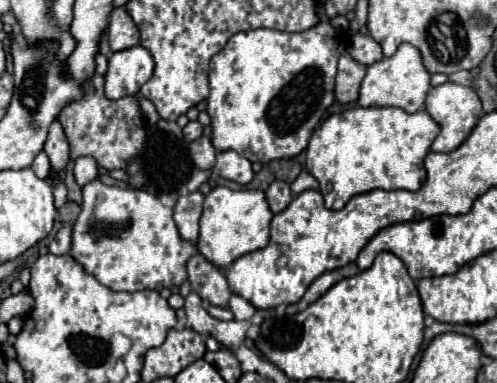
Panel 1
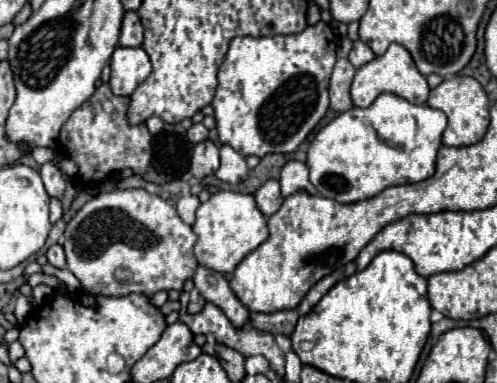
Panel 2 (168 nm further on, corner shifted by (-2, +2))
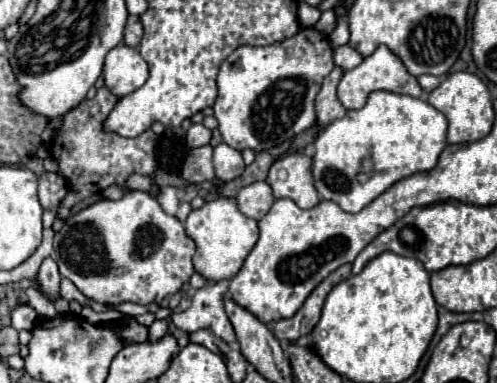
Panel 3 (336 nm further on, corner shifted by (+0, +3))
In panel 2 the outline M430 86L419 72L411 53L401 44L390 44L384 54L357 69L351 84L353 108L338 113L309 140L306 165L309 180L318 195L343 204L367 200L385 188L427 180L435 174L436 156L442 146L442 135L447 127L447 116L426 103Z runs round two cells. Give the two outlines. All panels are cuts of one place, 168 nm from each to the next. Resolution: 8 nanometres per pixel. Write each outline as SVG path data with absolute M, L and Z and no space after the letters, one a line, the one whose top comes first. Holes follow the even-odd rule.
M390 44L389 49L384 54L376 56L374 60L357 69L351 84L351 99L353 105L360 108L367 108L373 104L380 94L395 94L411 102L411 104L426 104L429 99L430 86L427 78L419 72L411 53L401 44Z
M380 94L374 100L373 104L370 104L367 108L360 108L354 105L351 110L338 113L337 117L333 118L326 125L322 125L321 129L311 136L308 145L307 160L305 162L309 168L309 180L315 185L318 195L343 204L352 204L352 202L359 202L359 200L367 200L367 198L377 196L377 194L383 192L385 188L389 188L390 186L423 182L423 180L431 178L435 174L436 156L442 146L442 135L447 127L447 123L447 116L445 116L444 112L431 108L427 103L422 105L411 104L411 102L407 102L407 100L395 96L395 94Z

